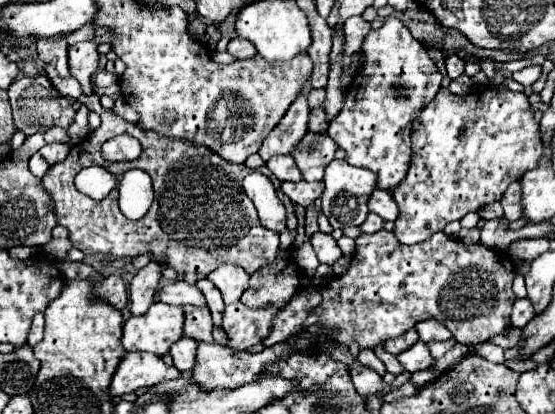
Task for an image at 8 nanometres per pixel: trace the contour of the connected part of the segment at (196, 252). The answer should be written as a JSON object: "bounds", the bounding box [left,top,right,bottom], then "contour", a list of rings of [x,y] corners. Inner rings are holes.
{"bounds":[37,38,279,284],"contour":[[[65,38],[37,40],[37,54],[45,64],[47,78],[59,90],[61,96],[73,98],[101,116],[101,126],[93,130],[83,142],[71,146],[69,156],[63,162],[51,166],[49,172],[43,176],[43,184],[55,202],[57,222],[69,228],[71,232],[69,240],[73,242],[75,248],[79,248],[83,254],[103,252],[117,258],[133,258],[149,252],[153,262],[183,272],[183,280],[191,284],[205,278],[209,272],[219,268],[219,264],[227,264],[227,262],[239,264],[241,268],[245,268],[247,274],[251,274],[263,268],[263,264],[275,260],[279,250],[279,234],[259,224],[257,210],[249,200],[249,196],[243,192],[243,184],[241,184],[243,164],[231,164],[201,144],[191,144],[185,140],[159,136],[151,130],[143,130],[139,128],[139,124],[131,124],[121,116],[117,116],[113,110],[105,110],[99,104],[99,96],[95,92],[85,94],[81,84],[69,74]],[[117,134],[135,136],[145,148],[135,162],[107,166],[107,170],[113,172],[113,176],[121,176],[133,168],[139,168],[151,176],[153,190],[155,190],[155,204],[141,220],[129,220],[121,214],[117,206],[117,190],[113,190],[107,196],[107,200],[95,202],[93,198],[79,194],[79,190],[71,184],[81,168],[93,164],[103,166],[103,162],[107,162],[99,156],[101,146],[103,142],[107,142]]]}

